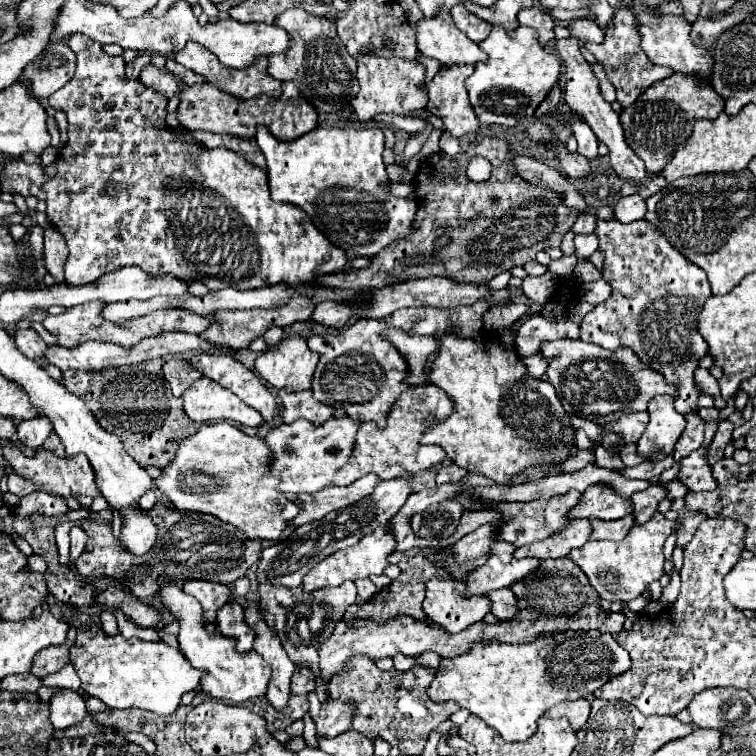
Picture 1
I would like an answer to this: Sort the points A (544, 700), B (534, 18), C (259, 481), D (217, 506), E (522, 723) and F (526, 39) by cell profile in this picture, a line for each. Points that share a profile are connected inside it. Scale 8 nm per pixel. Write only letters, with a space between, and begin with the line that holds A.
A E
B
C D
F

